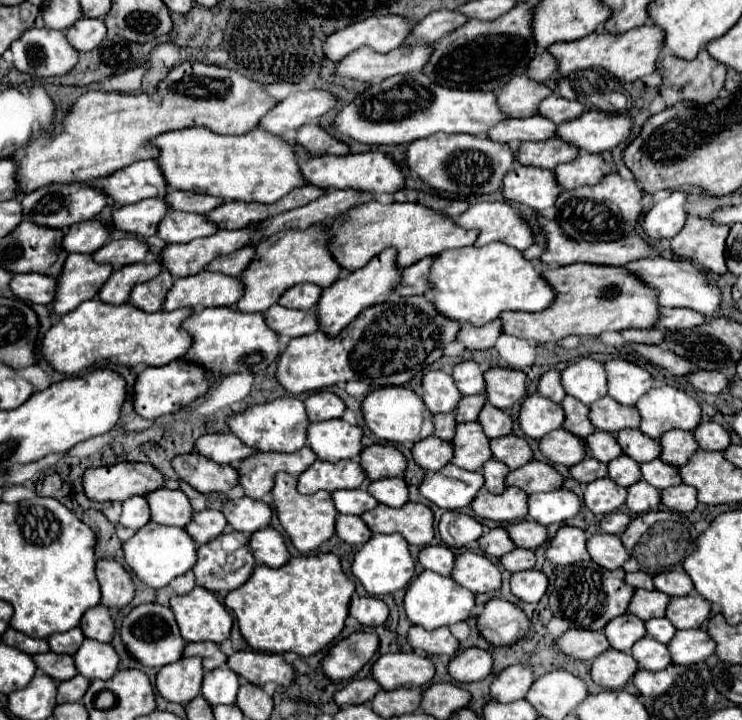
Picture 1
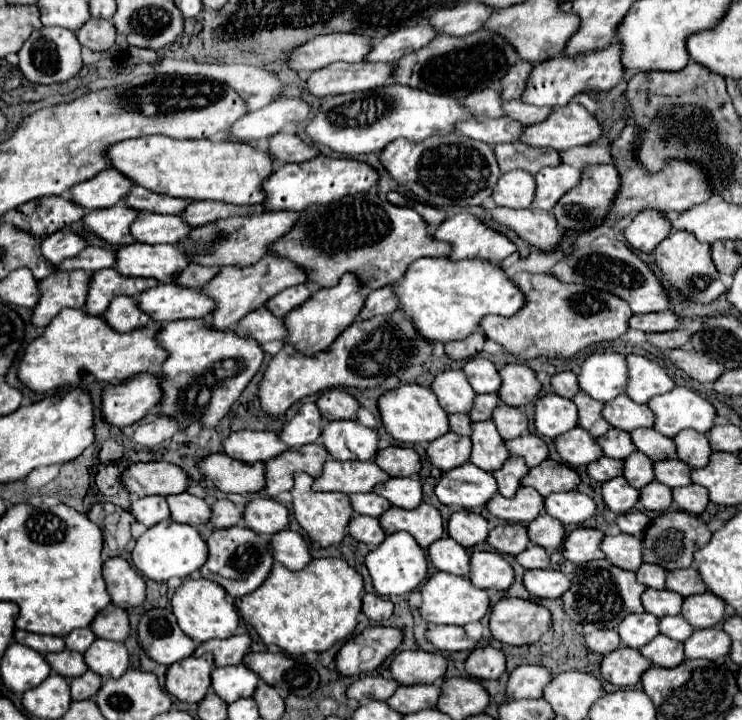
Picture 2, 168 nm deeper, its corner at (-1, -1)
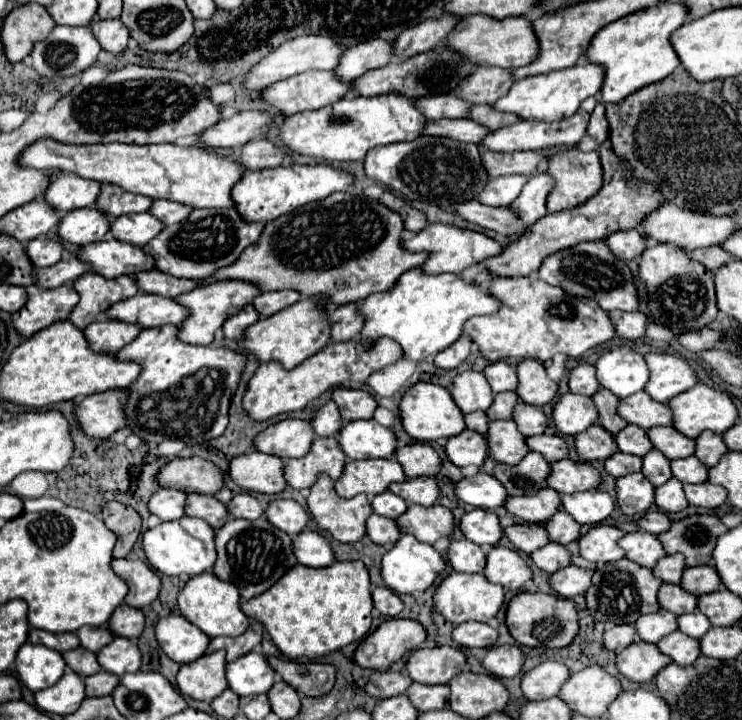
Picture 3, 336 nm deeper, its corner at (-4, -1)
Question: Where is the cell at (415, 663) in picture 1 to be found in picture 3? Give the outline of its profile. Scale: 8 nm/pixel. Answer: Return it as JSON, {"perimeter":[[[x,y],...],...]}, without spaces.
{"perimeter":[[[436,646],[414,650],[406,662],[406,674],[420,684],[448,684],[450,678],[460,674],[466,658],[452,646]]]}

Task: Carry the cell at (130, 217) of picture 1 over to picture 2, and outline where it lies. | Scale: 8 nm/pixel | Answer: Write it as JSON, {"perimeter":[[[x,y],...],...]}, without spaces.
{"perimeter":[[[123,202],[111,208],[91,210],[83,216],[85,230],[95,234],[97,238],[105,240],[111,246],[125,246],[135,240],[129,236],[129,226],[135,220],[135,210],[127,208]]]}

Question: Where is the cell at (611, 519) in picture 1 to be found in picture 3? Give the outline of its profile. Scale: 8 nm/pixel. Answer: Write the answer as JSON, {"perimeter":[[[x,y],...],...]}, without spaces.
{"perimeter":[[[646,512],[640,520],[638,520],[638,528],[644,530],[644,532],[650,532],[650,534],[660,534],[664,530],[670,528],[670,520],[664,512]]]}

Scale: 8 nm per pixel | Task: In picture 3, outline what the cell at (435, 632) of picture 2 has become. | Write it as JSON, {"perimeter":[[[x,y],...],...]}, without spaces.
{"perimeter":[[[462,622],[452,630],[452,640],[466,648],[490,648],[496,644],[498,632],[482,622]]]}

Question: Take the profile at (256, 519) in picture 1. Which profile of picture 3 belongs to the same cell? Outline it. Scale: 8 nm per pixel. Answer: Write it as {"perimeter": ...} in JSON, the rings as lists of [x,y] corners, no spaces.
{"perimeter":[[[272,500],[266,508],[264,518],[272,526],[278,526],[278,530],[286,530],[290,536],[300,534],[308,524],[308,514],[294,500]]]}

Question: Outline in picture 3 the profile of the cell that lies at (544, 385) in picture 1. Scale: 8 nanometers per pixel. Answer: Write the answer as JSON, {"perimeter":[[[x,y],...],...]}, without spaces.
{"perimeter":[[[578,364],[576,368],[570,370],[568,376],[568,386],[572,390],[598,390],[598,380],[596,380],[596,370],[592,364]]]}

